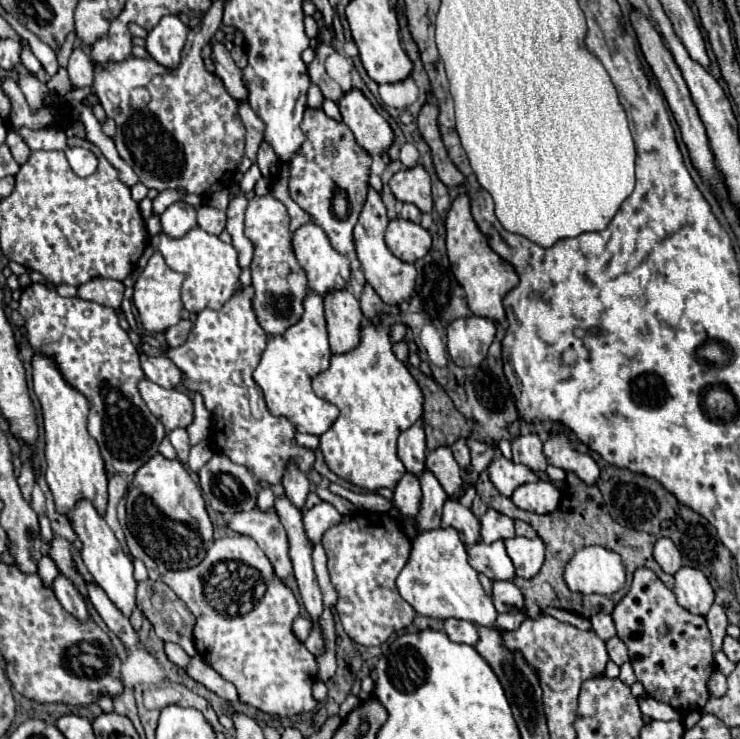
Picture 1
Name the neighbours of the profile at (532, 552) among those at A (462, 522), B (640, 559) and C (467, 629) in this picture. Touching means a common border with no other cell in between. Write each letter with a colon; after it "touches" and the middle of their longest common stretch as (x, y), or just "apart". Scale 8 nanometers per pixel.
A: apart
B: touches (542, 562)
C: apart

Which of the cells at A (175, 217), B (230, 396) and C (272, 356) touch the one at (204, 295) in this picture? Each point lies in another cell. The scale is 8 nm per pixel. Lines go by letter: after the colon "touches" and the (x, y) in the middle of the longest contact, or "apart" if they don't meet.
A: touches (178, 237)
B: touches (215, 309)
C: apart

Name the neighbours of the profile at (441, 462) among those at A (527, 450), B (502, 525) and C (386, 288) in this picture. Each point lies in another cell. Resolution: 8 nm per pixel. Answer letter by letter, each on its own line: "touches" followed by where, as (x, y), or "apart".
A: apart
B: apart
C: apart

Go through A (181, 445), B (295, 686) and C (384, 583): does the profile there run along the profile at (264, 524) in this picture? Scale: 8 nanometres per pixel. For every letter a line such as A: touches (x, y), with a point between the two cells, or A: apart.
A: apart
B: touches (263, 552)
C: apart

